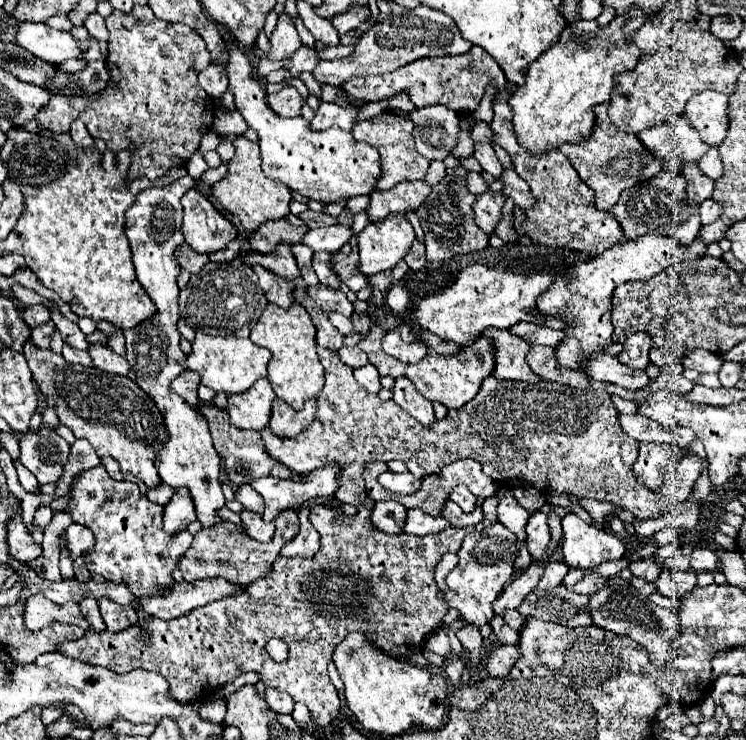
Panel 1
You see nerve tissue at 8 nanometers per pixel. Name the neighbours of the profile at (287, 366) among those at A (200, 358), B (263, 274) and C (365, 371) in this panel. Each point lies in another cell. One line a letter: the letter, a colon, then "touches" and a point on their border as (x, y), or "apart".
A: touches (265, 348)
B: touches (281, 306)
C: apart

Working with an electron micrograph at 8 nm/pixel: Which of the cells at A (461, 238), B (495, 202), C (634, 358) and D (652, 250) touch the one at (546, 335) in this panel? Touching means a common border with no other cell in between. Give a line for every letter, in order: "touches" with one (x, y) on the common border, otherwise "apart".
A: apart
B: apart
C: apart
D: touches (562, 338)

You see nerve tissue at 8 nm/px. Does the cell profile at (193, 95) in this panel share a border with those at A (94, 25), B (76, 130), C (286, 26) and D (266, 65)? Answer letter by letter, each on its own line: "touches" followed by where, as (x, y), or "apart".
A: touches (107, 30)
B: touches (83, 124)
C: apart
D: apart

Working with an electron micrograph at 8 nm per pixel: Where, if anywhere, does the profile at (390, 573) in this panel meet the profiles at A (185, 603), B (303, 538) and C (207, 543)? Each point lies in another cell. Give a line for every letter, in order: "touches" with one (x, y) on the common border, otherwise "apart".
A: touches (193, 609)
B: touches (319, 540)
C: touches (263, 575)

